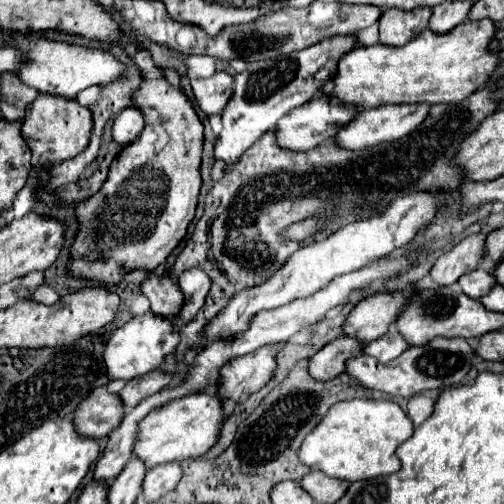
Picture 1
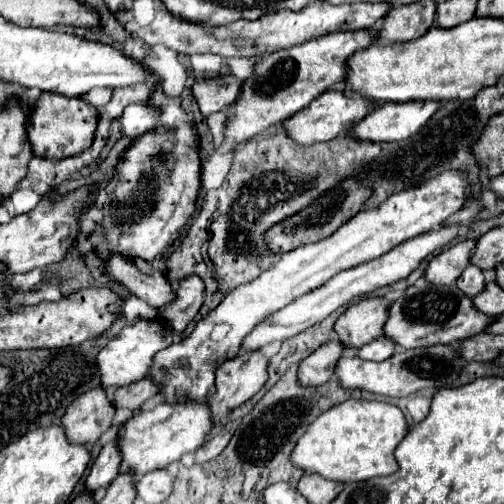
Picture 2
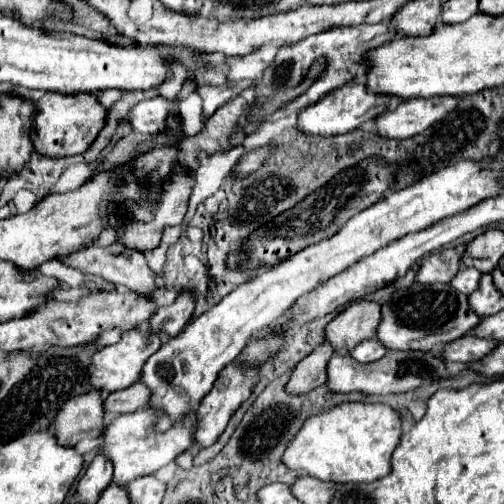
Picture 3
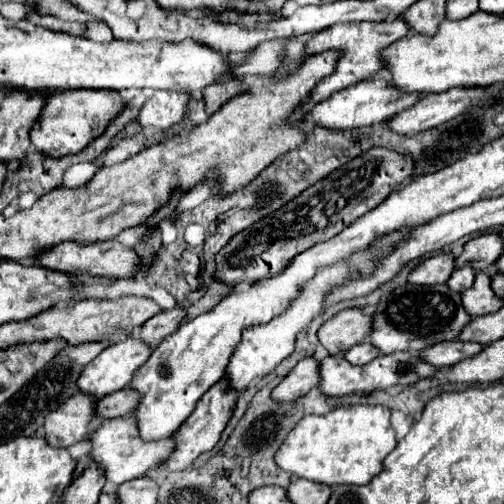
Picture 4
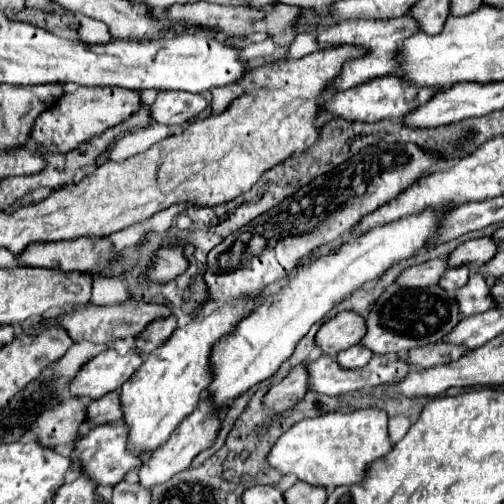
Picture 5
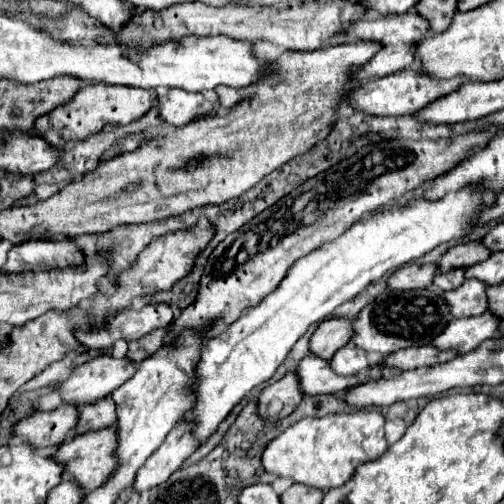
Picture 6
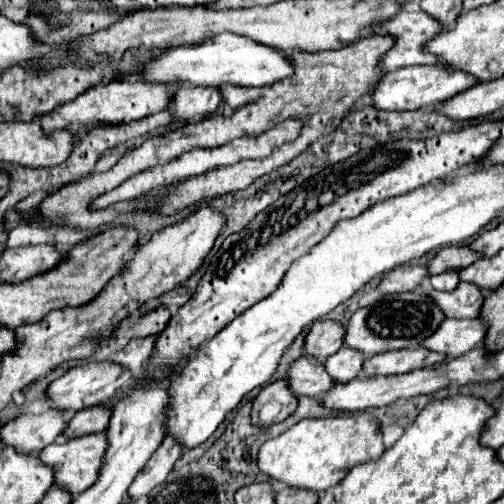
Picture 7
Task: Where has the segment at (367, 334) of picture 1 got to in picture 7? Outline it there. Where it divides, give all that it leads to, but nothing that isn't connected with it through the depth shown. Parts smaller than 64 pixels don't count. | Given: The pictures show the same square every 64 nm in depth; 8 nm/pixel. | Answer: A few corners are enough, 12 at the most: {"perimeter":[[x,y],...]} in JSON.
{"perimeter":[[318,320],[306,352],[326,360],[344,344],[344,326]]}

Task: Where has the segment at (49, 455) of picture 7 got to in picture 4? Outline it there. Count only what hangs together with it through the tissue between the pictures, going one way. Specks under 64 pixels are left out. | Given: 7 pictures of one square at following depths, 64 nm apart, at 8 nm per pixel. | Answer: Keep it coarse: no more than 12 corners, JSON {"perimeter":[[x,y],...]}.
{"perimeter":[[136,418],[106,420],[94,462],[120,486],[164,464],[174,436],[140,440]]}

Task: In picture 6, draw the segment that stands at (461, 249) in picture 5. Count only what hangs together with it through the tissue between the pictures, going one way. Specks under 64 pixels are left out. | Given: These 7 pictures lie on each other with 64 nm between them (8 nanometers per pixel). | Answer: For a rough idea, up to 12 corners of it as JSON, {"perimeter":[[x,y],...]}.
{"perimeter":[[466,242],[450,248],[440,270],[468,268],[488,260],[484,242]]}

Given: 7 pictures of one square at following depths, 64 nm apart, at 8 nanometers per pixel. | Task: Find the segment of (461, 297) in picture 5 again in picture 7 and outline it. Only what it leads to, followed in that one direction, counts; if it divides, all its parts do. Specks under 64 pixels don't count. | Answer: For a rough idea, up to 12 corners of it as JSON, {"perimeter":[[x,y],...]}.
{"perimeter":[[476,284],[430,292],[448,318],[478,318],[484,296]]}

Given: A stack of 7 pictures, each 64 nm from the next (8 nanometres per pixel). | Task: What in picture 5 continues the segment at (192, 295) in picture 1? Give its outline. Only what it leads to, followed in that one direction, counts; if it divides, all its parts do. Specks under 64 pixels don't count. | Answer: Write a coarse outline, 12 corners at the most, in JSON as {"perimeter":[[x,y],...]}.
{"perimeter":[[176,316],[156,320],[134,346],[150,354],[176,330]]}

